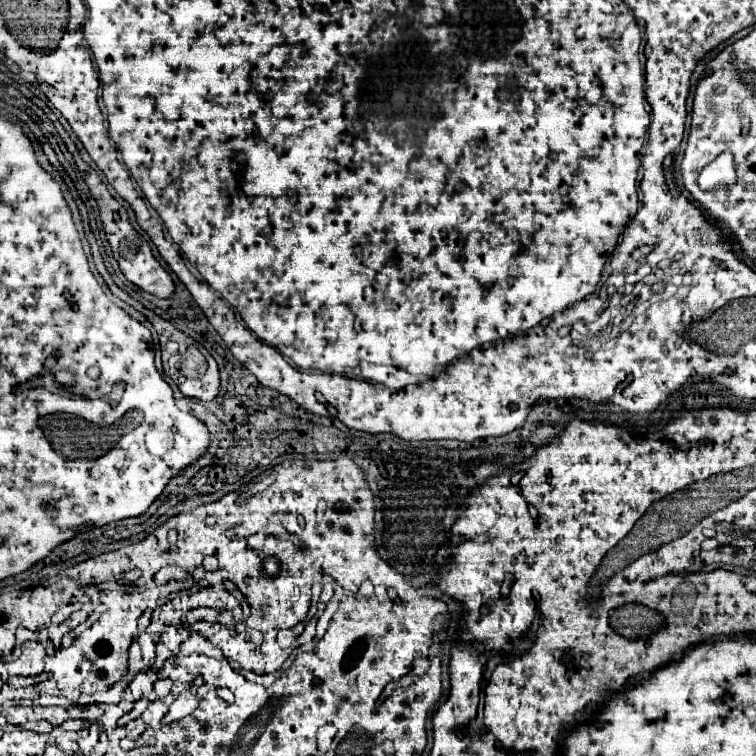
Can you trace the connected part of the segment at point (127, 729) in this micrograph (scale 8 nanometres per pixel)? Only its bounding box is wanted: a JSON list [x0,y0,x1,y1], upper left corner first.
[122,717,147,740]

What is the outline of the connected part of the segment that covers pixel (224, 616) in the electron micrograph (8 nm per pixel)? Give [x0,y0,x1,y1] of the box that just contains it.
[190,607,233,624]

